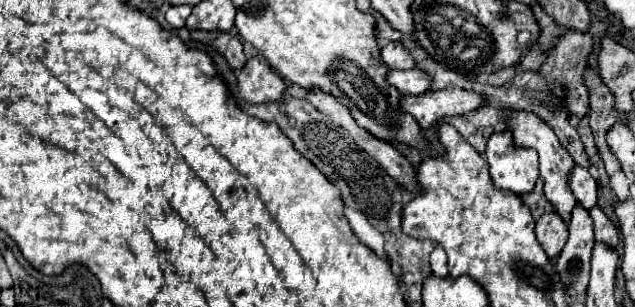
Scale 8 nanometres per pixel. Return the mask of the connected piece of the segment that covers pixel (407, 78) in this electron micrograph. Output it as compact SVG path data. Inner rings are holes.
M409 69L409 71L389 71L389 85L397 87L403 95L421 95L429 91L433 79L421 71L421 69Z

